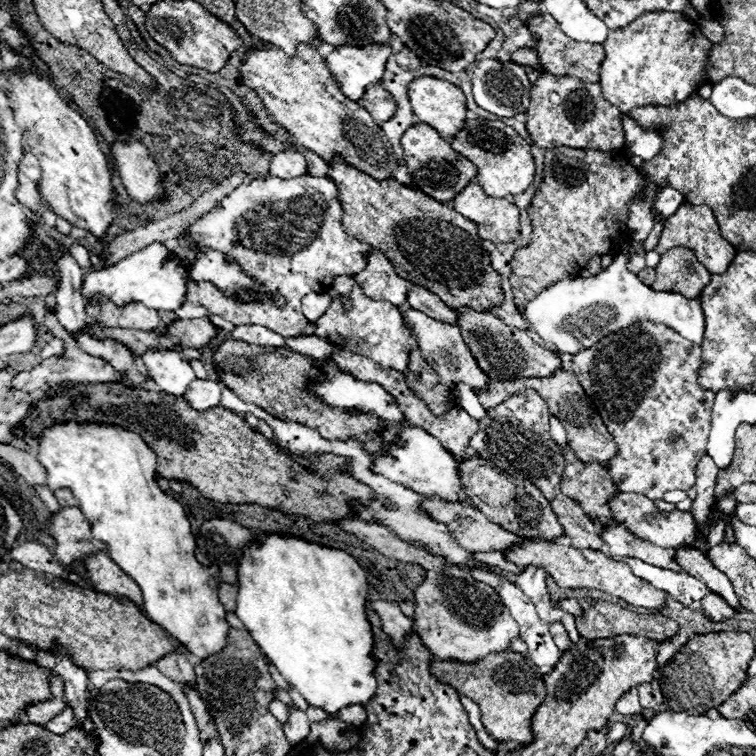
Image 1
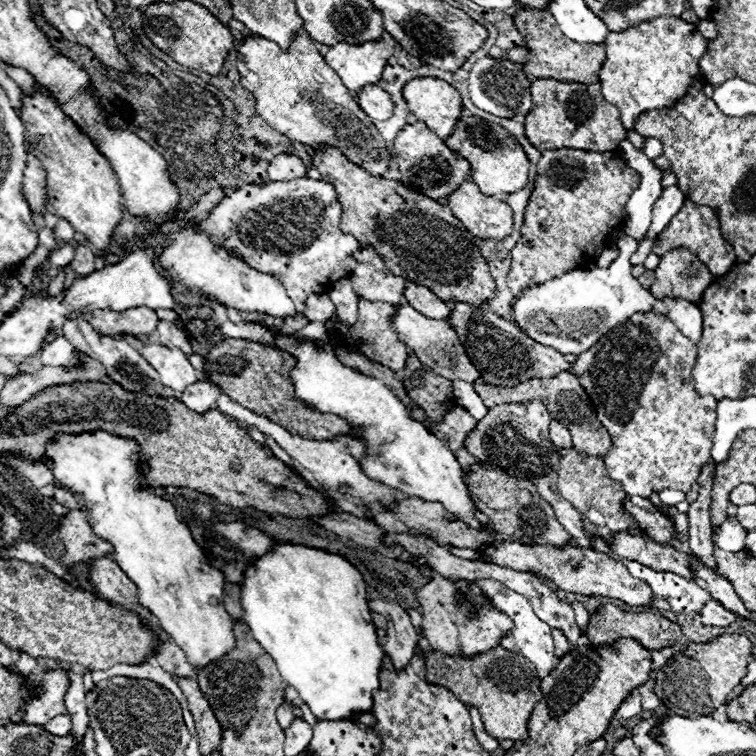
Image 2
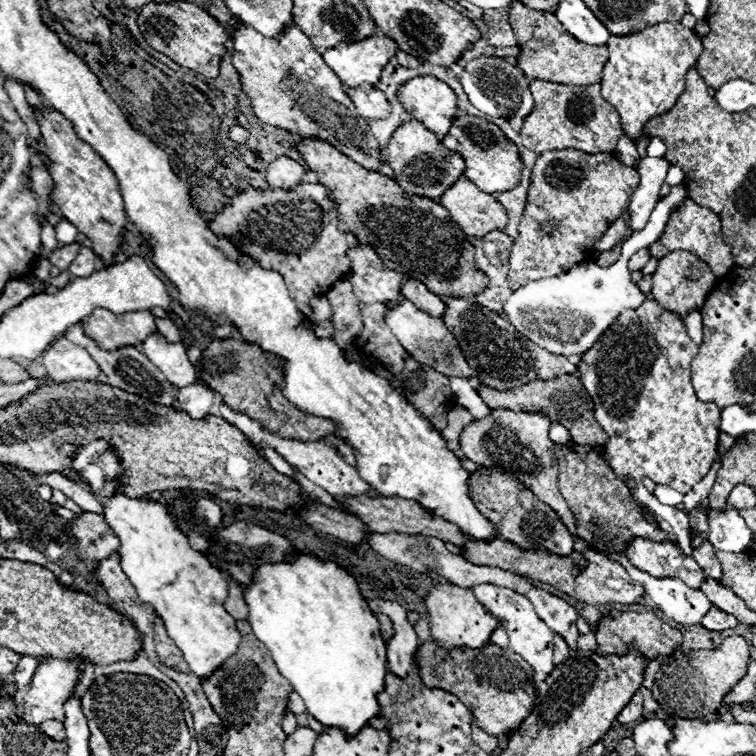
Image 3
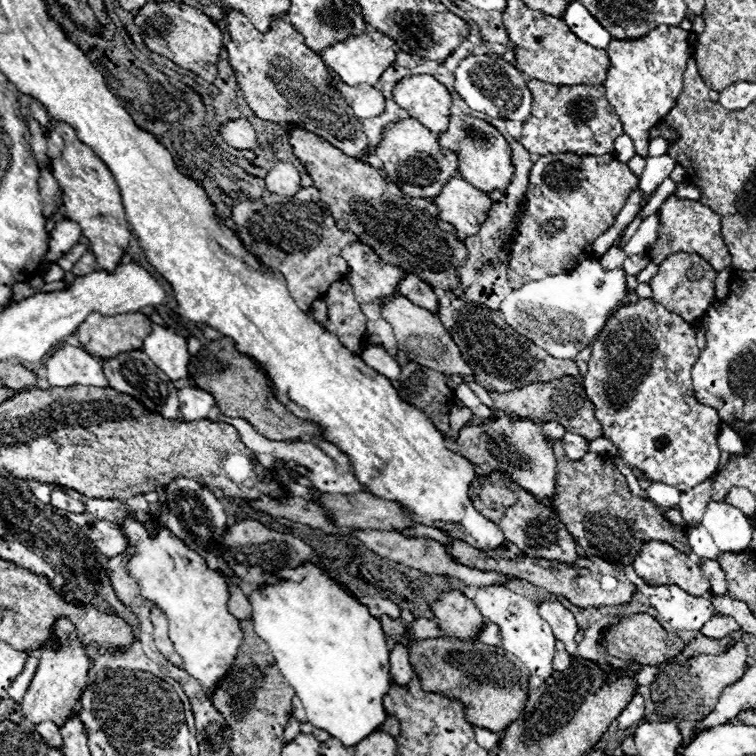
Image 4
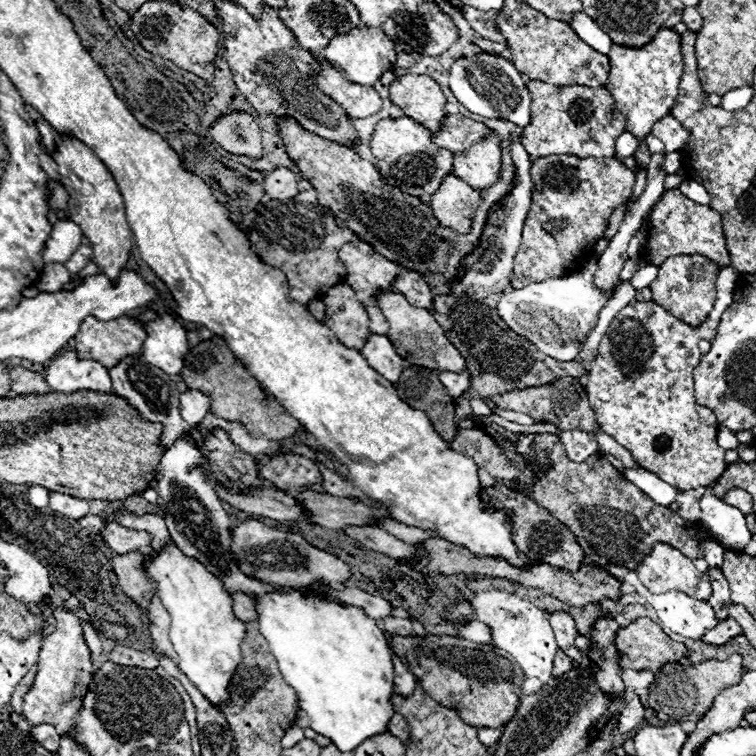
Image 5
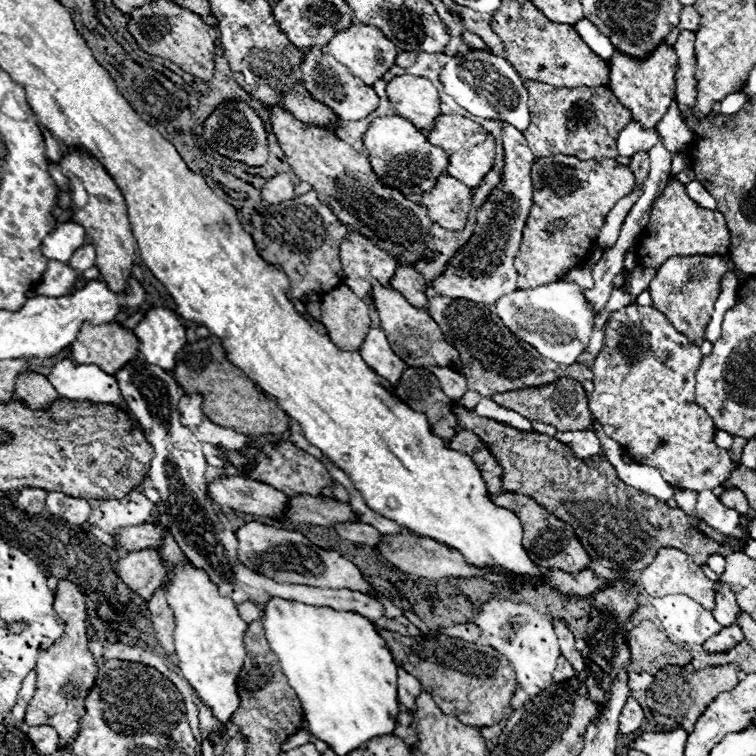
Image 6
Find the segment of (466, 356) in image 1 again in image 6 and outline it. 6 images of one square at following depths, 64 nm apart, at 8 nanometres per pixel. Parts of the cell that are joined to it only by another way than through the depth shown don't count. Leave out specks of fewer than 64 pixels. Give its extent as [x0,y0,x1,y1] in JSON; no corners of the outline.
[372,284,460,368]

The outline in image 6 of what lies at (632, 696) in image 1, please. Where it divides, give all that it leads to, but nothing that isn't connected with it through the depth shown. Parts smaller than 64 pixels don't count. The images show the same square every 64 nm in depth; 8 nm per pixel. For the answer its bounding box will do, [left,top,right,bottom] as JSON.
[620,696,644,734]

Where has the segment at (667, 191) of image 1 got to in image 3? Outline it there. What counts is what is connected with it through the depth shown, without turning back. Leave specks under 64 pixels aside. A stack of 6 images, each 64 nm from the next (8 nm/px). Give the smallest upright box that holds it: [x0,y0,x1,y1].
[504,184,702,356]

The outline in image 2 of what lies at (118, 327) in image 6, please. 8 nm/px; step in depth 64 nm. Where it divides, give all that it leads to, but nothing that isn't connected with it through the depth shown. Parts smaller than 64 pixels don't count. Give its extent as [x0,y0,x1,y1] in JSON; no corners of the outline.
[88,308,158,336]

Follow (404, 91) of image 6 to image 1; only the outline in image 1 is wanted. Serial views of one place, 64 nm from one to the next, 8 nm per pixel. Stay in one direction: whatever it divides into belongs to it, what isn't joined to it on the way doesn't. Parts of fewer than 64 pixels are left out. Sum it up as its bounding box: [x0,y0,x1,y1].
[410,76,466,140]

